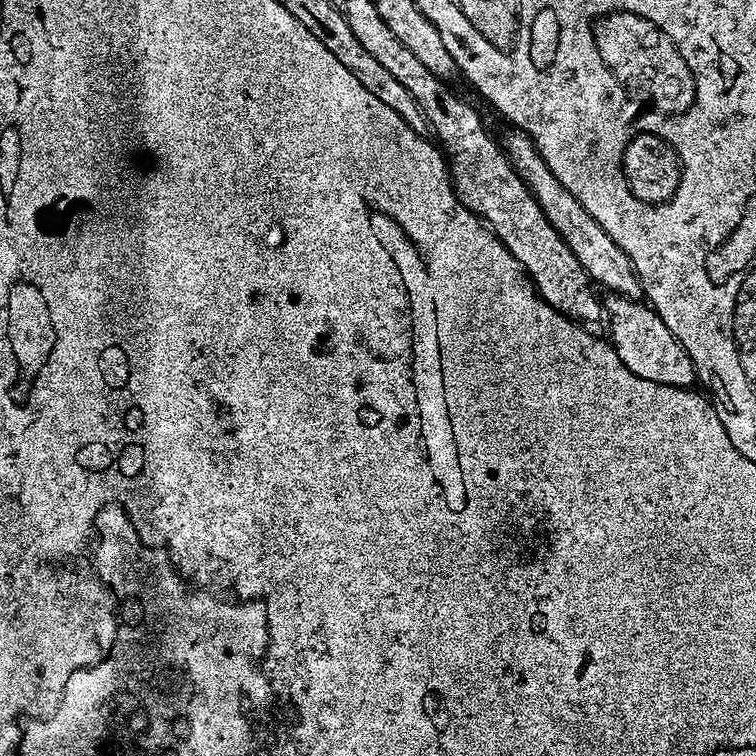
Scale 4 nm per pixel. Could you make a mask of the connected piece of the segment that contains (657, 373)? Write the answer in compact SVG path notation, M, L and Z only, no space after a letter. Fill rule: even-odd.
M609 295L606 300L606 319L610 325L612 349L626 362L626 370L634 370L646 382L662 382L662 386L692 388L697 383L696 363L674 338L662 318L647 303L628 300L625 296Z

